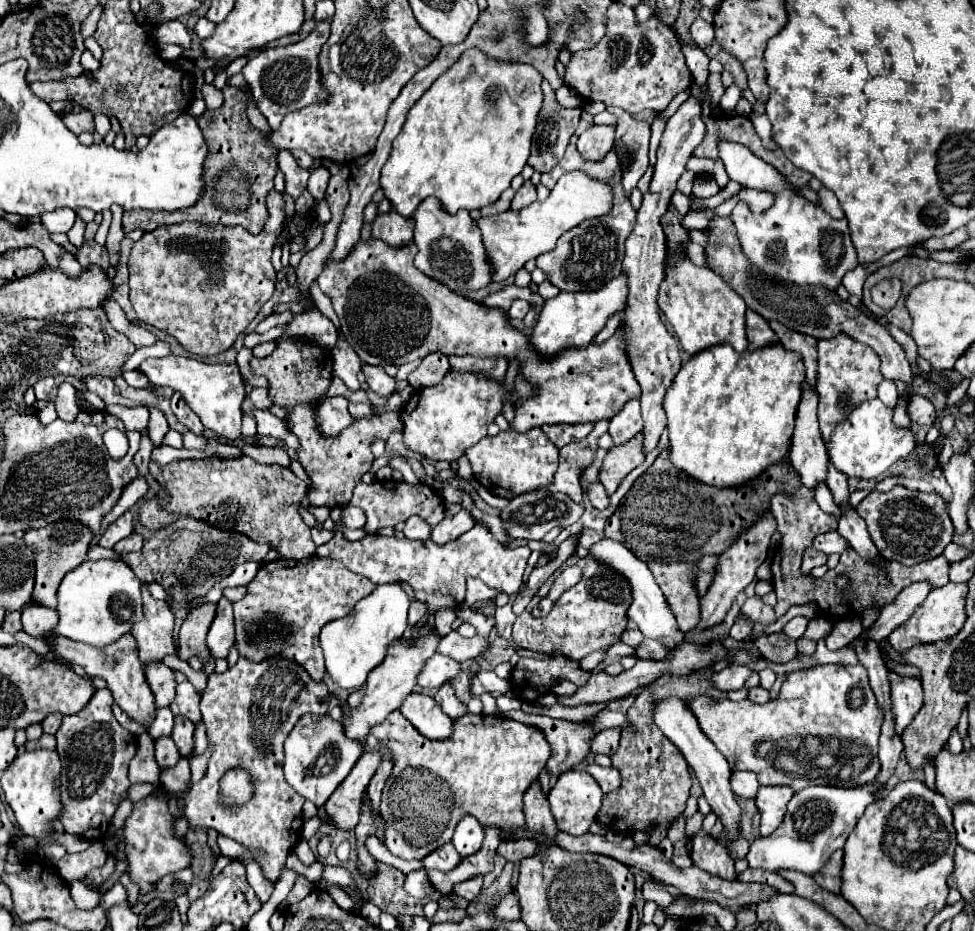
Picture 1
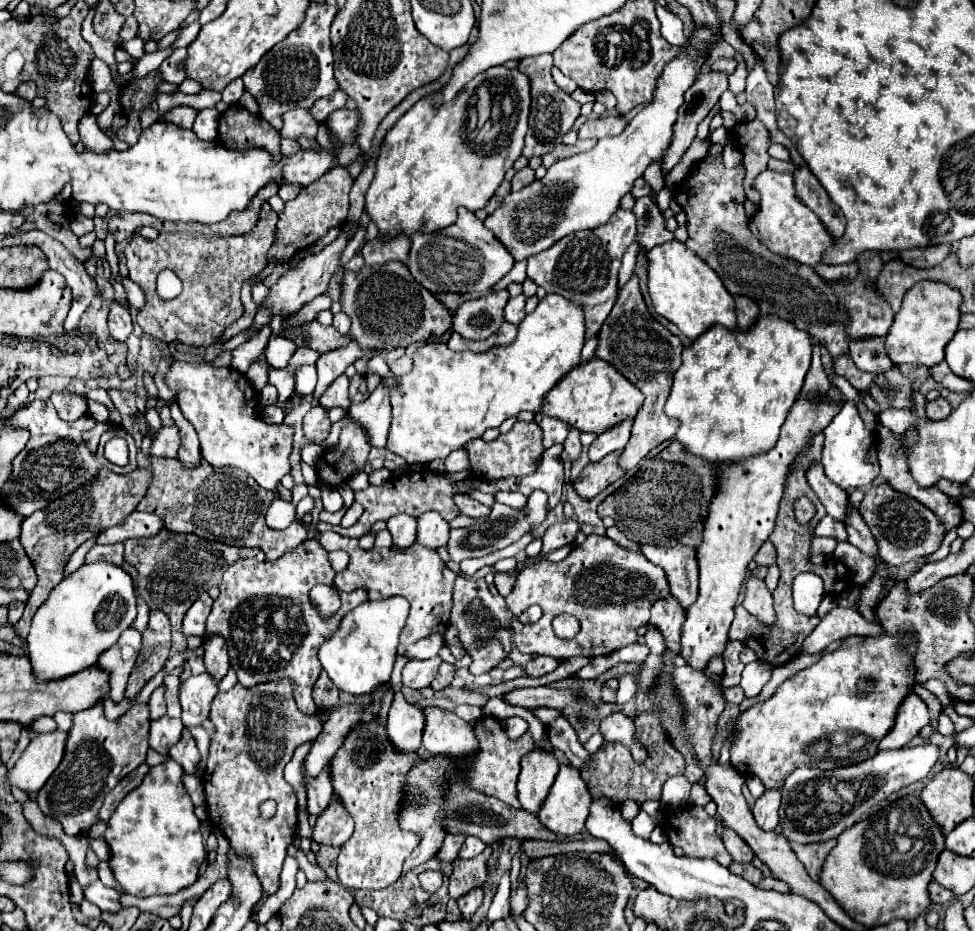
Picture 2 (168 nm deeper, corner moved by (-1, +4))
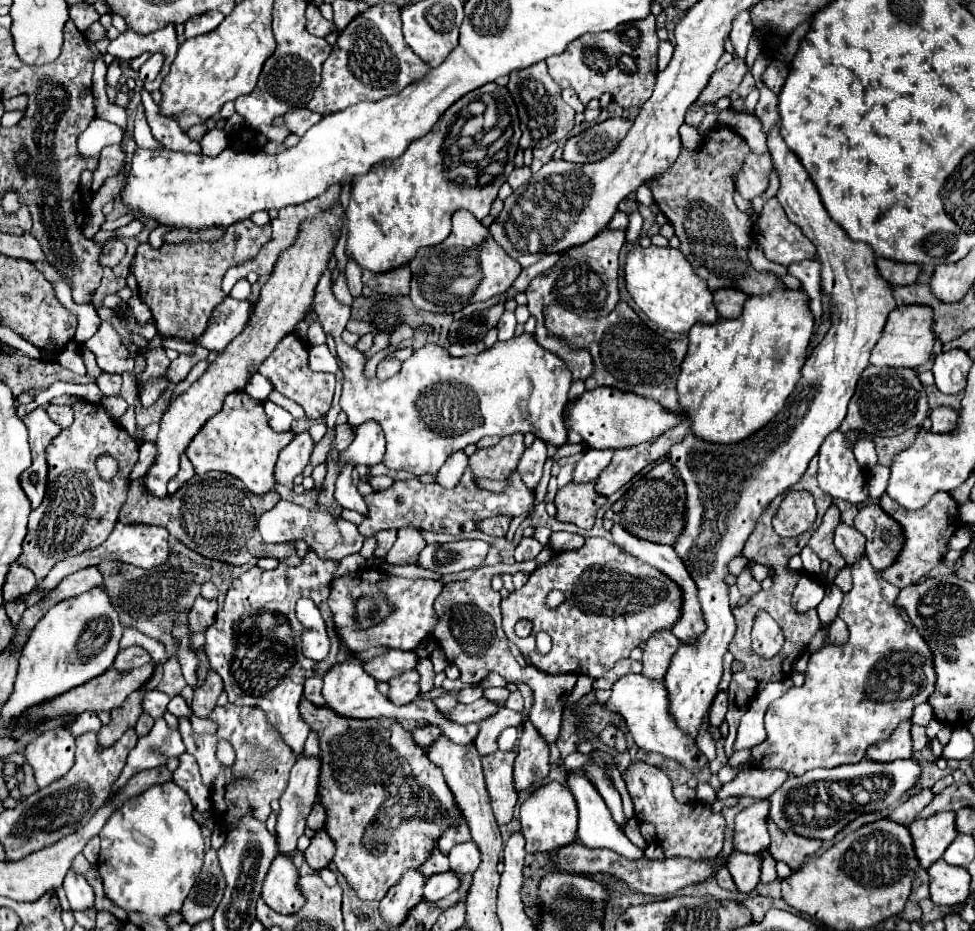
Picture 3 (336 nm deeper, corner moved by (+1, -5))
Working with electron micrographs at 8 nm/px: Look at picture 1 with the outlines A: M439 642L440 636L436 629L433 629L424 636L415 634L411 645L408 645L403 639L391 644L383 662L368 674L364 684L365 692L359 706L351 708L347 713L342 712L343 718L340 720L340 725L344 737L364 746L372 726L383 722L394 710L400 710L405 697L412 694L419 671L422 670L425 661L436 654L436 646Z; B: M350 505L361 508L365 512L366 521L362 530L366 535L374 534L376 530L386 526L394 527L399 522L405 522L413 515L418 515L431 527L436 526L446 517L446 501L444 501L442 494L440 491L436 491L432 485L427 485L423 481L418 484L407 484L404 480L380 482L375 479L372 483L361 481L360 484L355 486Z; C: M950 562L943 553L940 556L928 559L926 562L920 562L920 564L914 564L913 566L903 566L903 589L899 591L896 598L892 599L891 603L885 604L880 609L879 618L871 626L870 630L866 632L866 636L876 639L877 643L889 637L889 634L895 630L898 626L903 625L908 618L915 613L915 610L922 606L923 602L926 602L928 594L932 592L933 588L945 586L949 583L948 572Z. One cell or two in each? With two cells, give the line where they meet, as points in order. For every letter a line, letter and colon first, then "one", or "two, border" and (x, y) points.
A: one
B: one
C: two, border (933, 587), (928, 581), (923, 580), (914, 581), (903, 588)

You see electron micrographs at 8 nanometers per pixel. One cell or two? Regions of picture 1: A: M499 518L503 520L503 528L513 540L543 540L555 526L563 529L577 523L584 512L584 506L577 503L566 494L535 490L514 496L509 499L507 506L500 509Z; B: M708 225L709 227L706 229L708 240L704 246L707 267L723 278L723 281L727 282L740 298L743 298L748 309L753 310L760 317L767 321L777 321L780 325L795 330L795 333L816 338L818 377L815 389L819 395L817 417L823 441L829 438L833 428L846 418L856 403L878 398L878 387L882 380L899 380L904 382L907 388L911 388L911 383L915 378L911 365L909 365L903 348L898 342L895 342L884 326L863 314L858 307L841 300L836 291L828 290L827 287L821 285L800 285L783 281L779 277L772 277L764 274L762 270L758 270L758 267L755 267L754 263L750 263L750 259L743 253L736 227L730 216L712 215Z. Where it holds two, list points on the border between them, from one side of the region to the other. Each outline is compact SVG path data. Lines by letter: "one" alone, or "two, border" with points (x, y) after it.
A: one
B: two, border (817, 341), (843, 333), (853, 340), (867, 345), (879, 360), (879, 372), (883, 379)

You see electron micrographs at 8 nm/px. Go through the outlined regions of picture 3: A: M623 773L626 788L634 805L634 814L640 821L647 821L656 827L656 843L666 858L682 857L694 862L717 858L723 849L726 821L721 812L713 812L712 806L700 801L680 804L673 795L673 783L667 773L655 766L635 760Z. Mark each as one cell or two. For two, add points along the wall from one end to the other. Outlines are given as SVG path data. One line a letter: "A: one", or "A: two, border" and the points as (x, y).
A: one

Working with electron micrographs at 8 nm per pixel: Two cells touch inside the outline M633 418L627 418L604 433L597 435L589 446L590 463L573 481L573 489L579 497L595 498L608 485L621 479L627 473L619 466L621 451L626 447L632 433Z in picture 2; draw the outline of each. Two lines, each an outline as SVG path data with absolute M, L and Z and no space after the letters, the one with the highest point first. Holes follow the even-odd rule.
M627 418L597 435L596 440L589 446L589 461L598 462L611 452L623 451L629 442L632 426L633 418Z
M620 450L611 452L598 462L590 462L583 468L580 476L573 481L573 489L576 489L579 497L595 498L608 485L625 476L627 470L619 466L620 455Z

